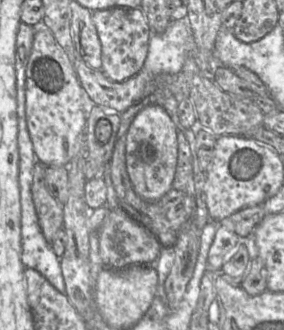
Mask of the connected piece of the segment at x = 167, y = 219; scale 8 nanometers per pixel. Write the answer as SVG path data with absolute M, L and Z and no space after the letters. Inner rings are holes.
M126 137L118 138L108 165L118 203L131 218L153 234L163 248L173 247L181 230L193 219L196 201L193 195L172 188L157 201L146 201L135 192L126 167Z

